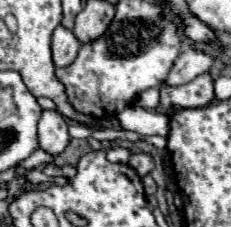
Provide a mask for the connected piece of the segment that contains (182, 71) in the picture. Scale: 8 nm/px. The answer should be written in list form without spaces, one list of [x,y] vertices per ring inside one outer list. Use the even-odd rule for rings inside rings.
[[[190,47],[176,59],[174,67],[170,69],[166,85],[184,85],[184,83],[196,79],[198,75],[208,73],[212,63],[214,63],[214,57],[210,53]]]

